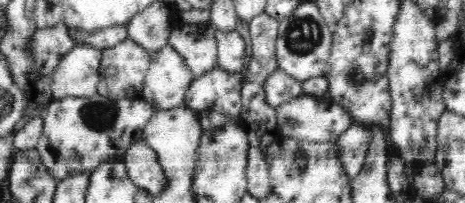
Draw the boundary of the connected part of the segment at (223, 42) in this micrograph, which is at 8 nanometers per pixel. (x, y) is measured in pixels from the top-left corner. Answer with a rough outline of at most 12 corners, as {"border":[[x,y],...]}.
{"border":[[213,30],[218,67],[232,74],[245,66],[245,40],[236,30]]}

